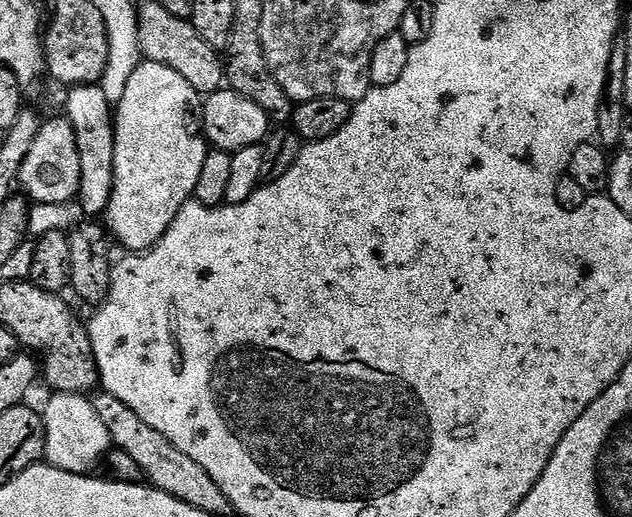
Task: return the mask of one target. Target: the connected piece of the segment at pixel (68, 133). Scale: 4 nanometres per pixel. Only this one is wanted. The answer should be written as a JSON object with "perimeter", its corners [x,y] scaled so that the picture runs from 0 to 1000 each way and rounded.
{"perimeter":[[[73,228],[62,250],[62,265],[55,265],[55,280],[43,294],[43,306],[30,333],[30,362],[35,371],[54,395],[73,393],[74,397],[108,397],[122,385],[122,368],[128,356],[128,290],[122,279],[122,248],[116,244],[108,228],[97,230]]]}

